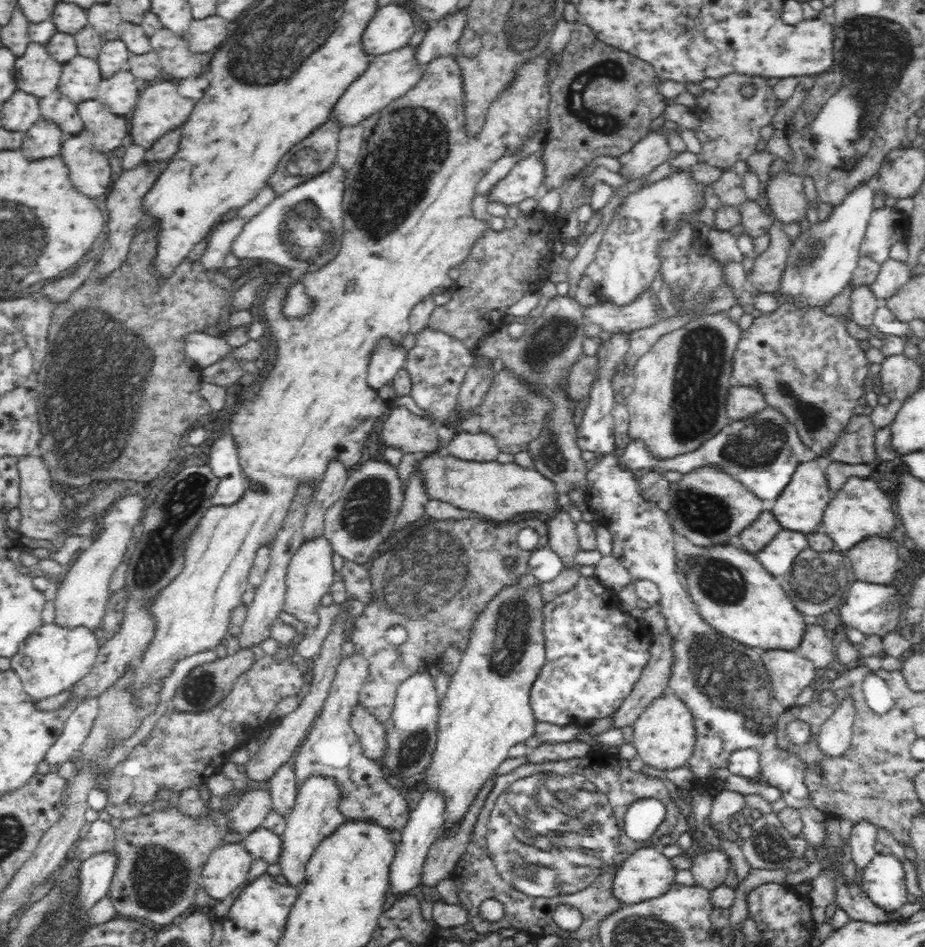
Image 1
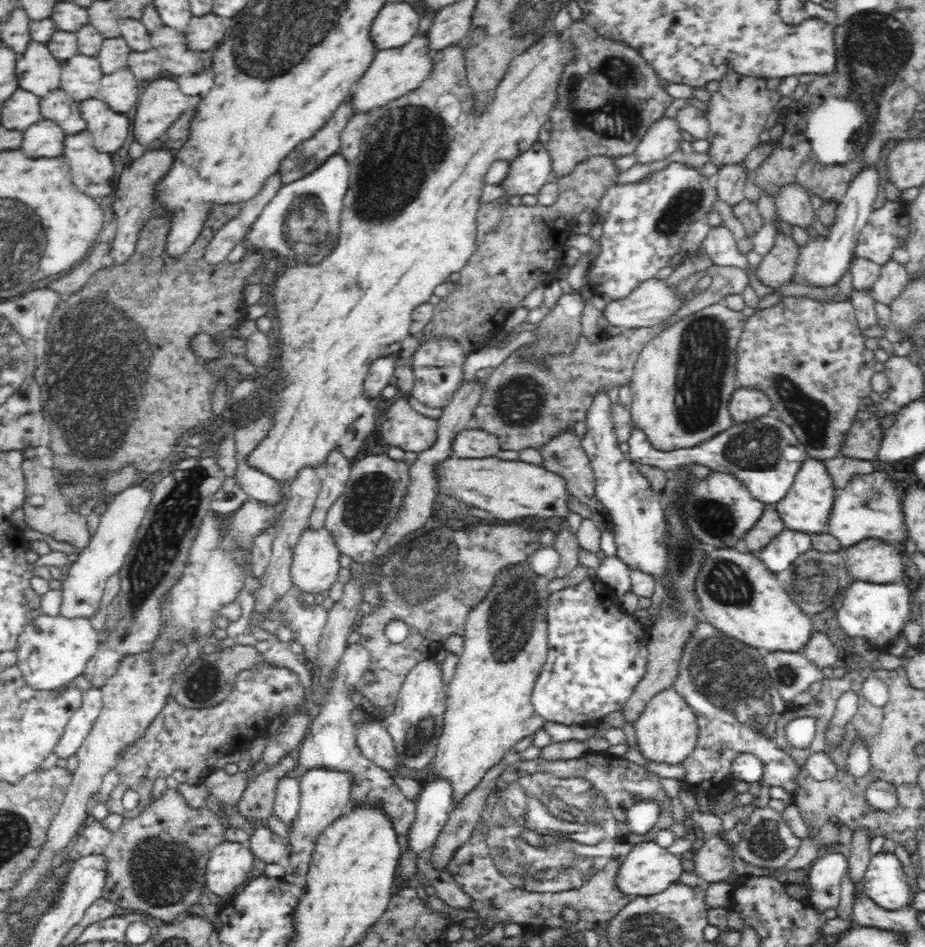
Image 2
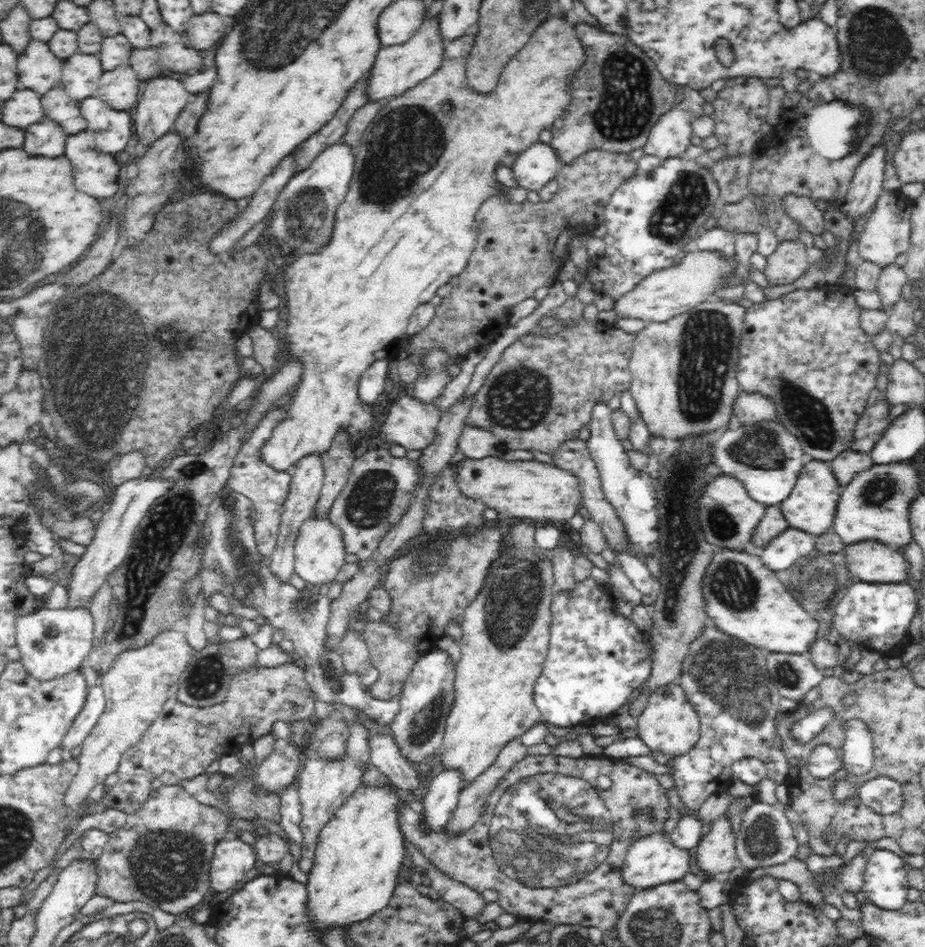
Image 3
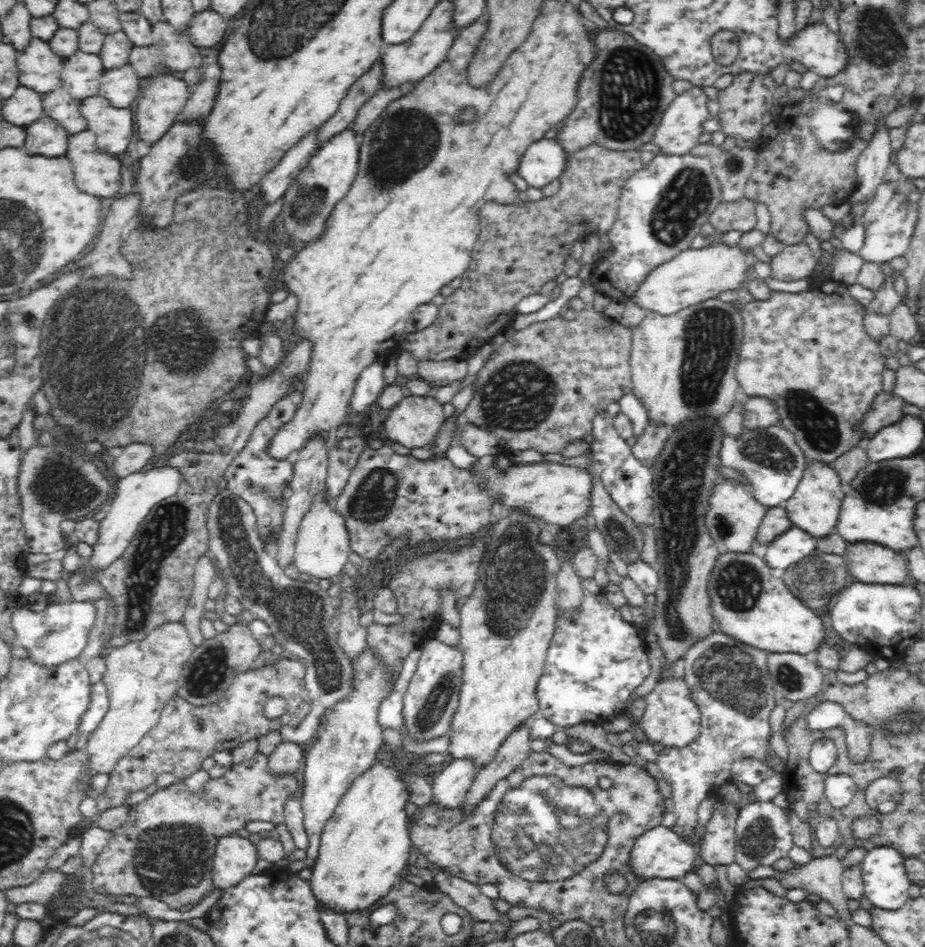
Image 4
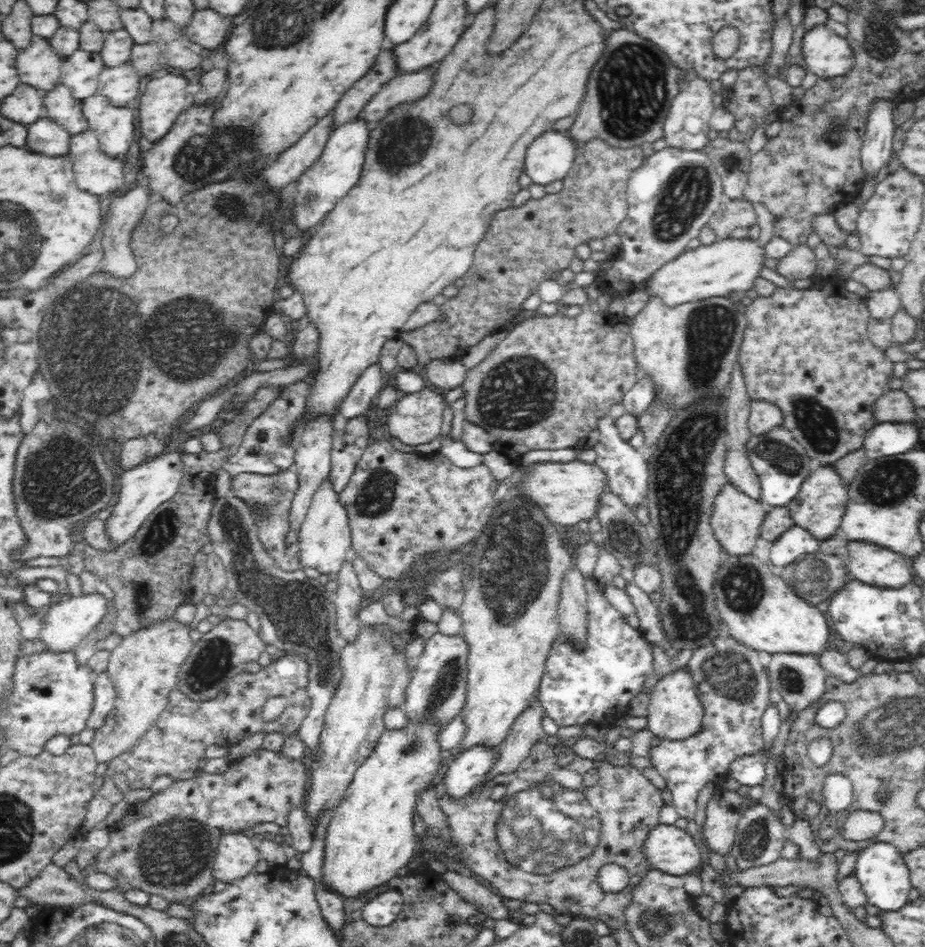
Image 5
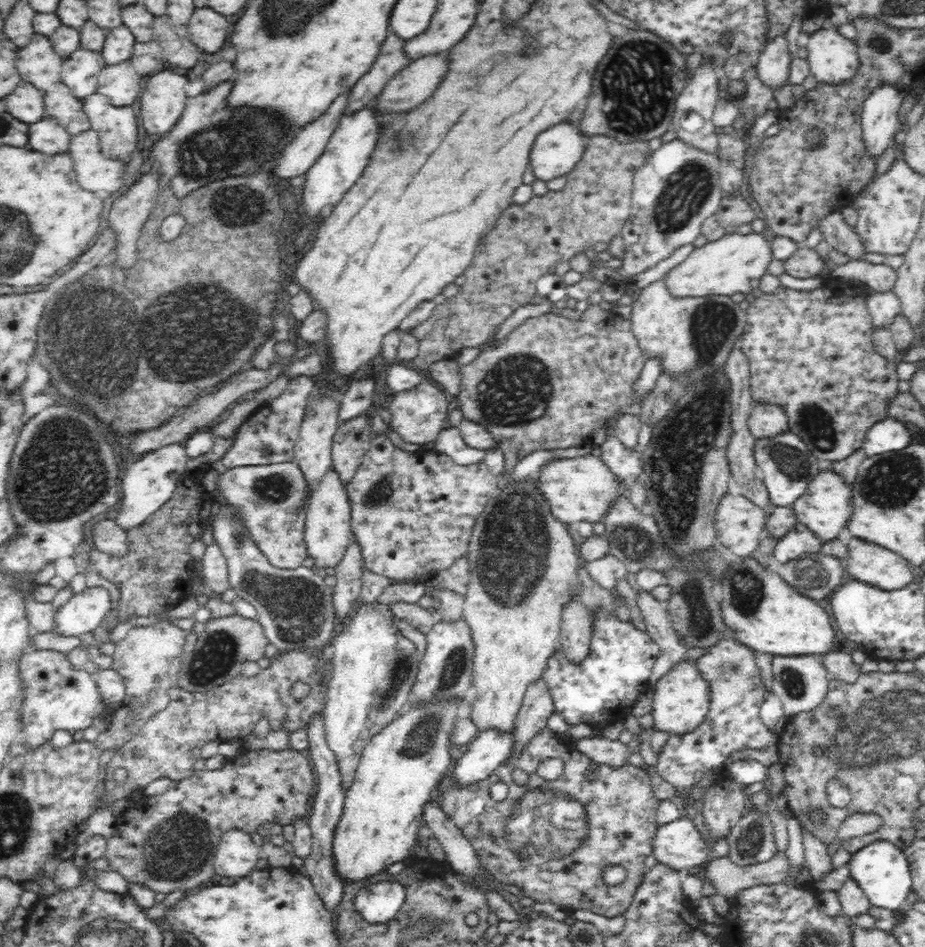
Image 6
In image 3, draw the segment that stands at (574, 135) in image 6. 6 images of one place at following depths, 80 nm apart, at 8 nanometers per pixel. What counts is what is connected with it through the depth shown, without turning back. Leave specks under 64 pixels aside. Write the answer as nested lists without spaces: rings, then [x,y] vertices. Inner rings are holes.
[[[538,141],[531,145],[509,169],[510,182],[537,192],[556,178],[563,162],[550,143]]]

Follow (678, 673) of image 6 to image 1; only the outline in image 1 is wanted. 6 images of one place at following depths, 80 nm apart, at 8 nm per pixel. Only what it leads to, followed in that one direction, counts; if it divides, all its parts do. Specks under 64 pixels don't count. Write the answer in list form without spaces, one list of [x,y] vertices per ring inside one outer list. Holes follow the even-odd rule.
[[[664,694],[655,698],[642,711],[632,727],[632,745],[646,765],[665,771],[687,767],[688,759],[695,749],[697,734],[693,714],[680,697]]]

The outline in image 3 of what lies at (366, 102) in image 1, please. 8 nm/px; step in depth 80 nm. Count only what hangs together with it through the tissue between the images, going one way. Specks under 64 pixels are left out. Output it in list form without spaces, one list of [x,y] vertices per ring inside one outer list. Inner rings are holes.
[[[436,14],[424,20],[420,29],[403,44],[383,46],[379,51],[377,61],[368,76],[370,100],[394,98],[404,94],[406,90],[417,86],[422,80],[434,75],[444,61],[448,41],[442,33],[441,19],[443,14]]]

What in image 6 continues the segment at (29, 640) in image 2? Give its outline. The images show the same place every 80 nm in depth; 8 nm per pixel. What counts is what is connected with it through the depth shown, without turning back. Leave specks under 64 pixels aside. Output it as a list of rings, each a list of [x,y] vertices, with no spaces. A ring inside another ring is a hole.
[[[86,587],[56,609],[56,629],[53,631],[62,636],[91,634],[112,617],[114,610],[115,604],[110,600],[110,592],[106,588]]]

